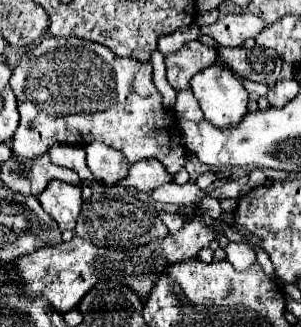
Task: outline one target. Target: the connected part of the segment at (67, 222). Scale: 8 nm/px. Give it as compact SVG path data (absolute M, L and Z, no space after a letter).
M54 181L50 183L50 187L46 187L46 191L42 191L42 195L38 195L44 211L58 223L62 231L76 227L76 219L82 207L80 191L80 185L66 185L62 181Z

